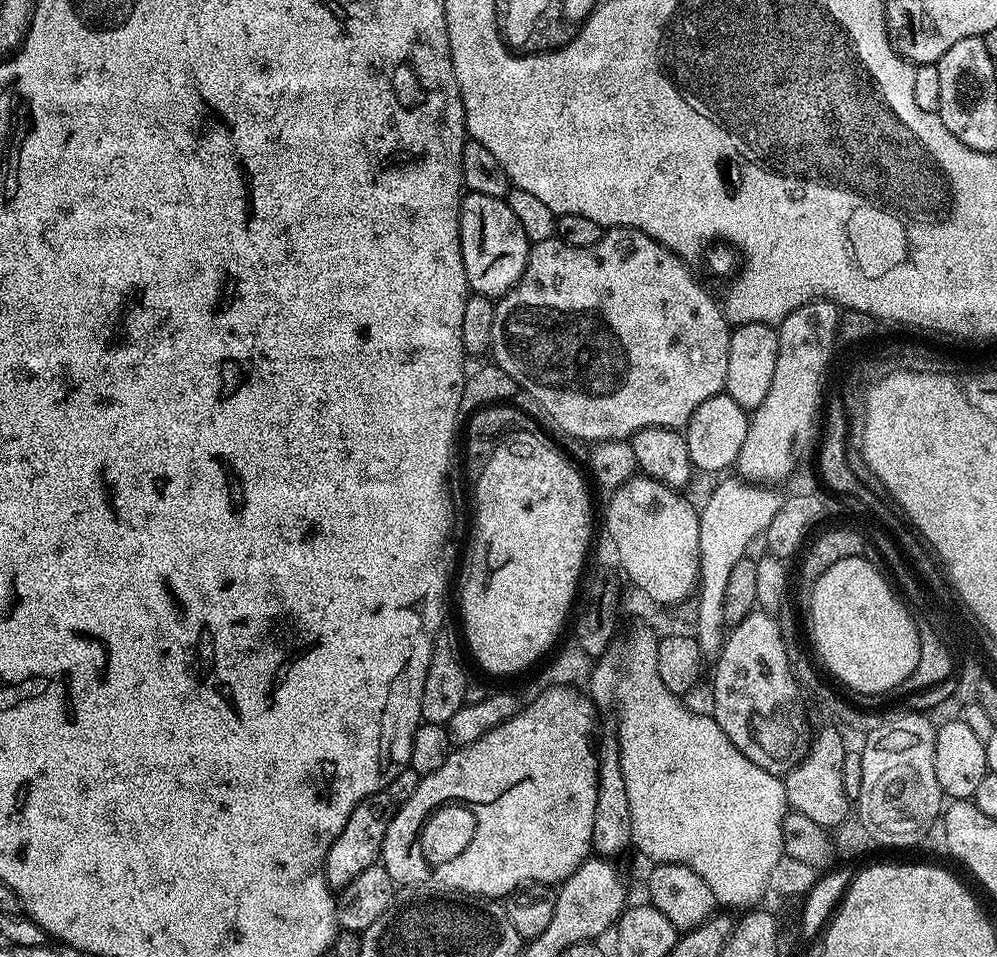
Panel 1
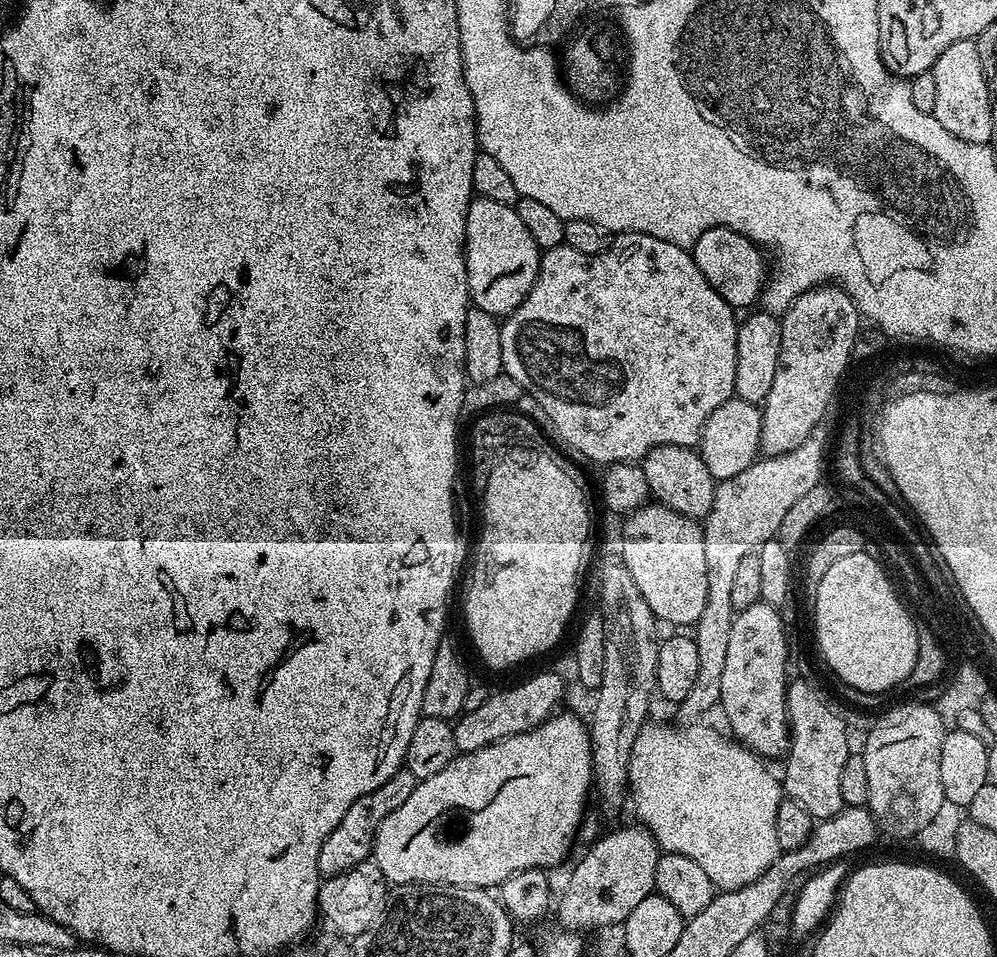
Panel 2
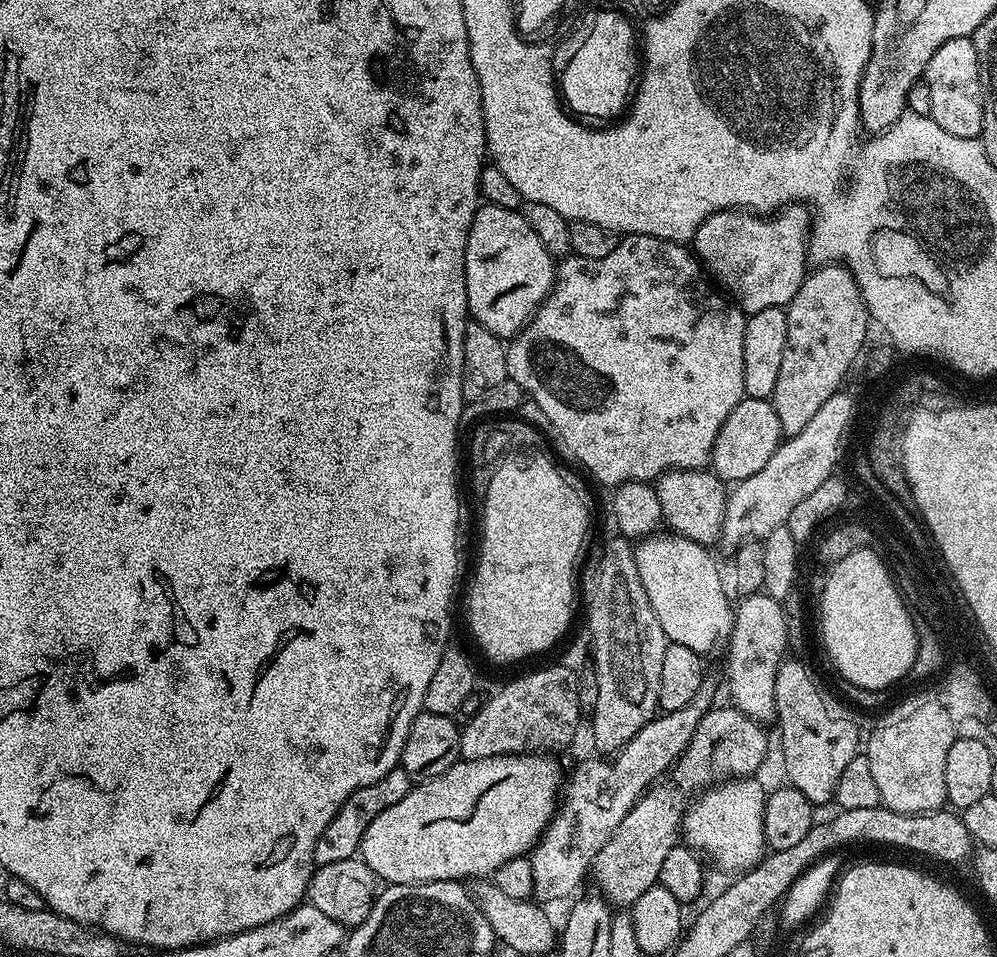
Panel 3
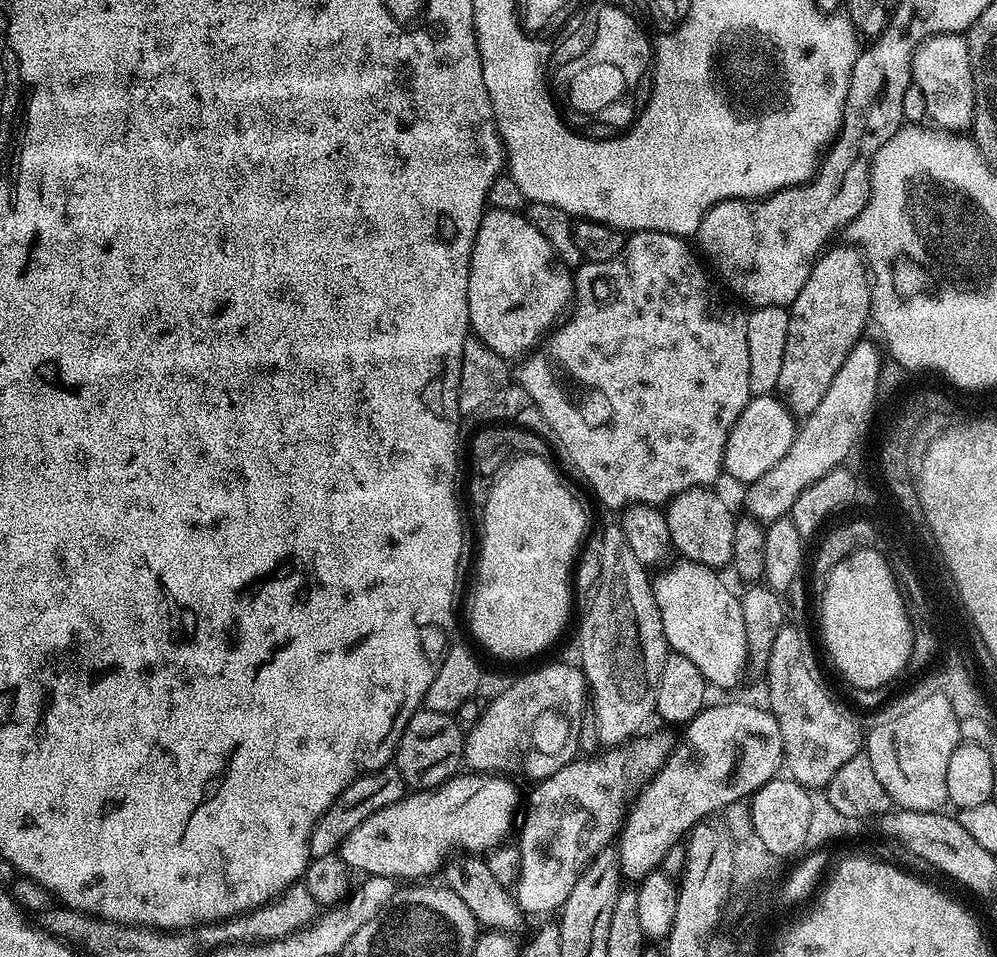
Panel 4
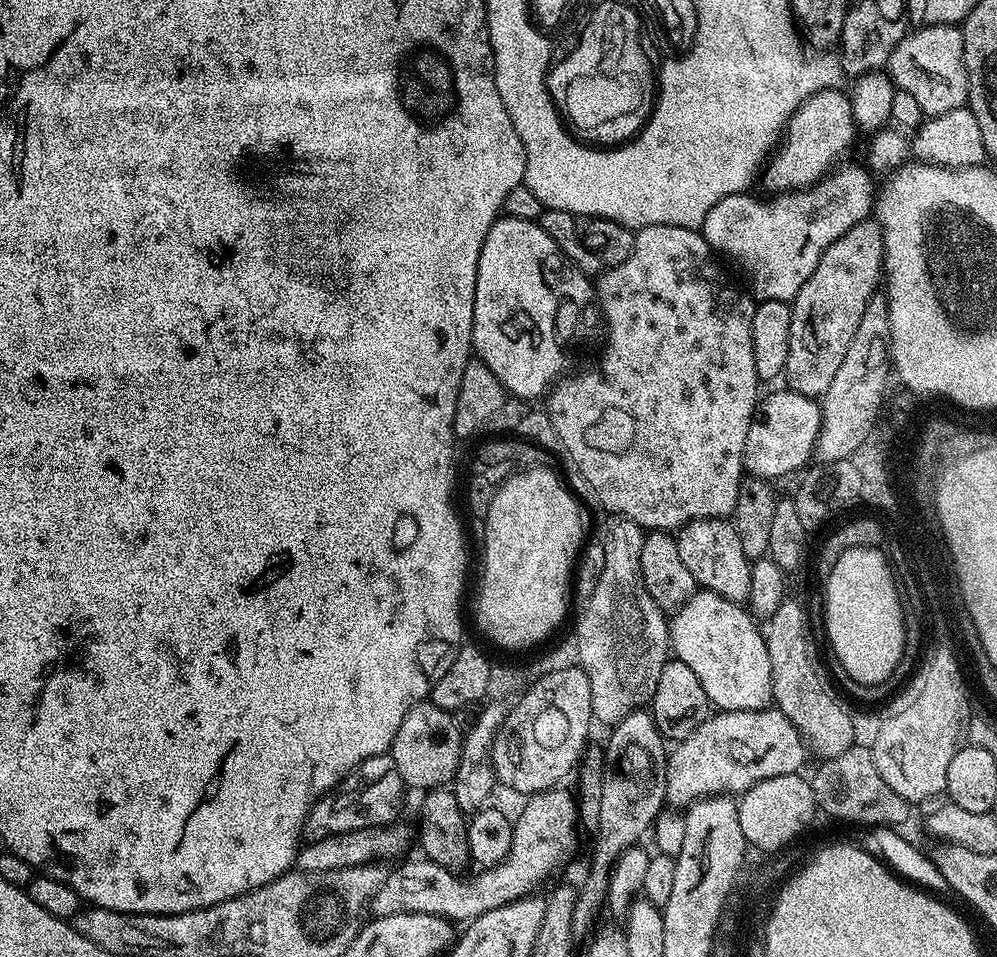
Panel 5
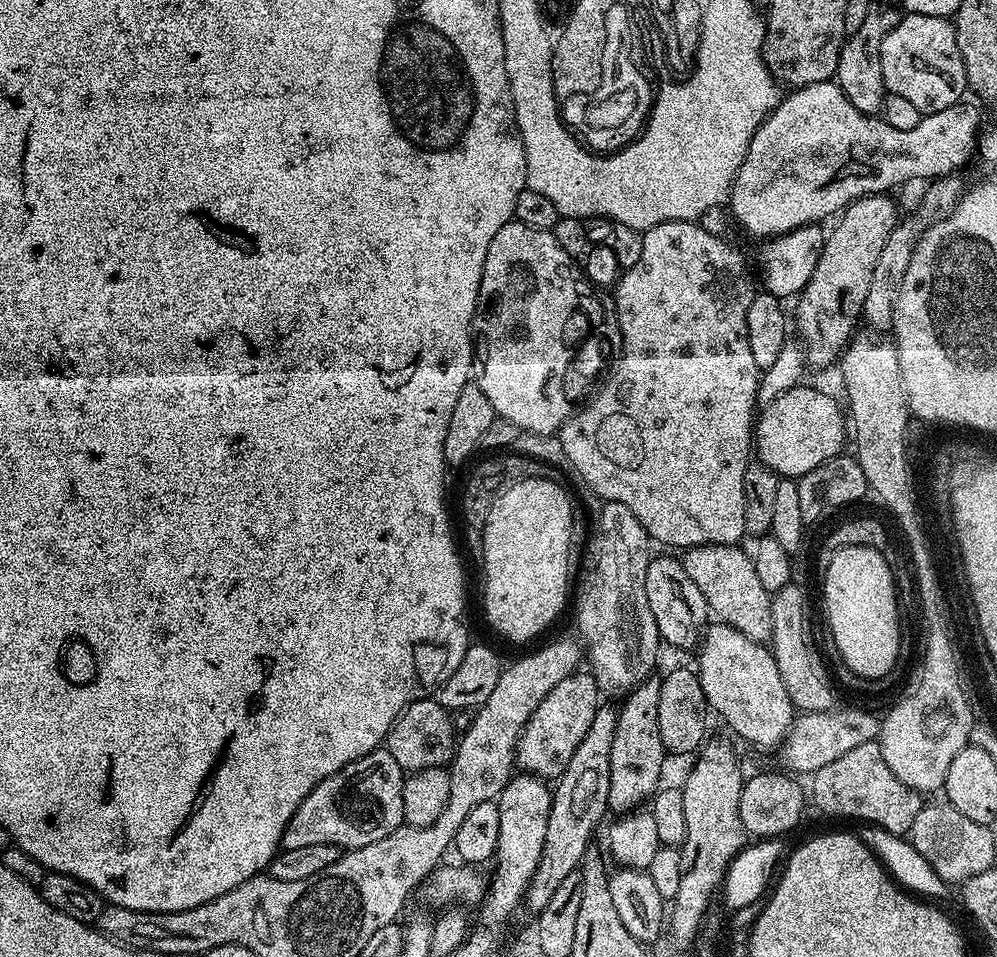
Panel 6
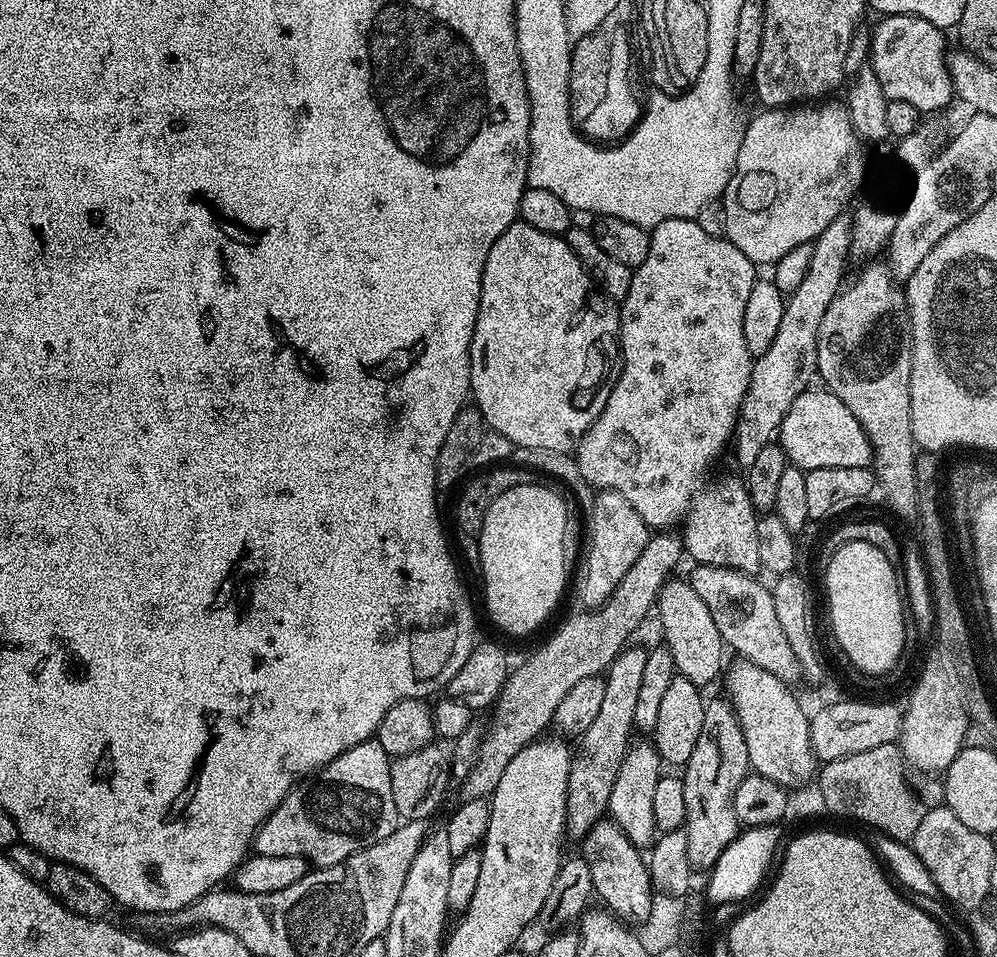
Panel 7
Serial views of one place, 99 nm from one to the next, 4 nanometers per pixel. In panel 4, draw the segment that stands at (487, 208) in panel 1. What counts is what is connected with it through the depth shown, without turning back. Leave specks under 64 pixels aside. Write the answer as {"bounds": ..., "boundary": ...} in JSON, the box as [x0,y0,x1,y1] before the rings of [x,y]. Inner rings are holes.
{"bounds":[468,207,573,361],"boundary":[[[489,207],[474,238],[474,250],[468,271],[468,323],[475,339],[490,346],[490,350],[494,350],[494,354],[498,354],[503,360],[519,361],[540,348],[542,341],[557,323],[556,315],[573,296],[573,273],[557,258],[550,242],[546,242],[546,238],[542,238],[542,234],[534,230],[527,215]]]}

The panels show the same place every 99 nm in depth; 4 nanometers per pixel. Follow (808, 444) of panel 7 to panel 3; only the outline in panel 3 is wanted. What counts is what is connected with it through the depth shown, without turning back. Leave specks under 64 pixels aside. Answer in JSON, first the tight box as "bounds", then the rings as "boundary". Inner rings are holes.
{"bounds":[711,399,782,482],"boundary":[[[771,399],[740,400],[722,428],[718,430],[718,438],[712,447],[711,471],[725,482],[739,482],[750,478],[750,474],[758,474],[766,462],[770,462],[770,454],[782,443],[782,433],[778,414],[774,410]]]}

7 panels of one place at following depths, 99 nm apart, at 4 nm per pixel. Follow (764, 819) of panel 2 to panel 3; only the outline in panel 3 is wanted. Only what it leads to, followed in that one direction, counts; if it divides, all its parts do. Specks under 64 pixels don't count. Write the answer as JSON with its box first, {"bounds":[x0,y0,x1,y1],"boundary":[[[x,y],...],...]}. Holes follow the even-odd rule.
{"bounds":[682,778,766,874],"boundary":[[[740,778],[744,780],[732,780],[713,792],[708,792],[696,805],[687,809],[682,821],[682,836],[684,836],[693,849],[699,850],[705,857],[712,856],[712,860],[720,868],[725,868],[732,874],[743,874],[749,868],[758,864],[765,855],[766,845],[764,843],[764,801],[766,799],[766,788],[756,781],[756,778]]]}

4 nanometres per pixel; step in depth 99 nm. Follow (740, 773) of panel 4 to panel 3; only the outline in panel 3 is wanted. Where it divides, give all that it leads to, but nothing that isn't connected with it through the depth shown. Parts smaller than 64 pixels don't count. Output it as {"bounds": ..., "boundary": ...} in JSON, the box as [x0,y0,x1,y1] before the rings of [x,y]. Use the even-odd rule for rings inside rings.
{"bounds":[590,706,768,909],"boundary":[[[713,706],[707,714],[698,722],[698,730],[694,730],[692,741],[678,761],[680,768],[680,780],[688,788],[696,788],[708,776],[708,767],[716,756],[716,744],[720,748],[740,748],[741,773],[756,774],[764,755],[768,752],[768,736],[764,733],[765,725],[752,720],[746,714],[739,712],[737,708],[725,706]],[[672,784],[660,787],[653,787],[637,800],[626,818],[618,822],[618,830],[610,834],[610,842],[606,842],[606,846],[598,850],[596,861],[591,866],[590,876],[591,879],[596,879],[596,884],[600,887],[597,888],[599,895],[617,909],[627,909],[638,902],[638,898],[642,898],[646,890],[658,883],[666,854],[677,847],[678,833],[686,815],[684,792]]]}

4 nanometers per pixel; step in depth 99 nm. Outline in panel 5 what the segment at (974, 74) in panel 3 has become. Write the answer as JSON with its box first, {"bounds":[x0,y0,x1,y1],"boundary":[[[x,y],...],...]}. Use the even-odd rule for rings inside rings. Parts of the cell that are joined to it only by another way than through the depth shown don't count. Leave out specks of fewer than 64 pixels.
{"bounds":[886,24,968,117],"boundary":[[[925,24],[913,27],[892,47],[886,72],[897,88],[914,94],[925,117],[946,114],[967,105],[968,75],[964,61],[964,43],[962,31],[957,25]]]}

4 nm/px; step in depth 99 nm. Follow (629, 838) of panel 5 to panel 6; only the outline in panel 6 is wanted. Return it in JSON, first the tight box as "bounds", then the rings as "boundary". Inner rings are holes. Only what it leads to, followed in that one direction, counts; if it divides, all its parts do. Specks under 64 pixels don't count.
{"bounds":[608,674,666,814],"boundary":[[[653,674],[633,688],[623,697],[624,705],[619,705],[614,726],[614,743],[610,746],[610,794],[608,806],[613,813],[623,814],[641,807],[643,802],[651,801],[661,787],[660,775],[664,772],[666,753],[662,734],[658,734],[658,694],[660,693],[661,677]]]}

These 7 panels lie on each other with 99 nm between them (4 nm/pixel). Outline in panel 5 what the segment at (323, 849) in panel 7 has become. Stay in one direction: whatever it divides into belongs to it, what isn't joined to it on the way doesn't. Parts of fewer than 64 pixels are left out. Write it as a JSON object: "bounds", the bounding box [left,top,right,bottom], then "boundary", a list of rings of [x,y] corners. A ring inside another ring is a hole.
{"bounds":[303,755,406,842],"boundary":[[[392,755],[370,758],[354,768],[348,777],[313,806],[304,823],[303,839],[311,842],[334,834],[346,834],[350,830],[385,827],[399,817],[396,815],[400,812],[404,792],[406,785],[398,774],[398,766],[394,766]]]}

